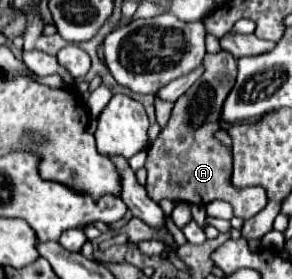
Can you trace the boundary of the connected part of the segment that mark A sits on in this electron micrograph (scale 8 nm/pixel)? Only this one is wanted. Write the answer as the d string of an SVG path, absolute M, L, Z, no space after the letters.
M222 50L218 54L206 54L204 66L206 70L200 76L200 86L194 84L176 100L168 124L148 150L146 192L154 202L166 198L206 206L208 202L224 200L232 204L234 216L248 220L264 208L264 188L236 188L232 184L232 150L216 138L216 132L222 130L222 104L236 82L236 58Z

